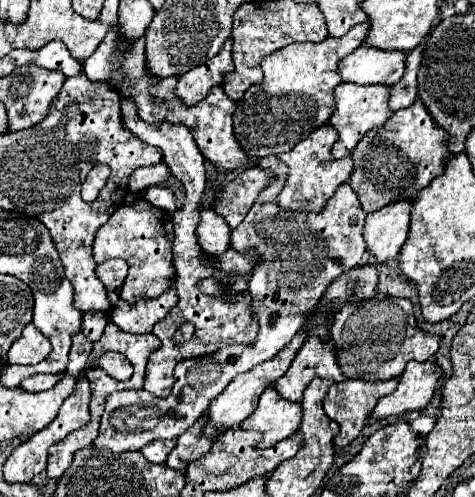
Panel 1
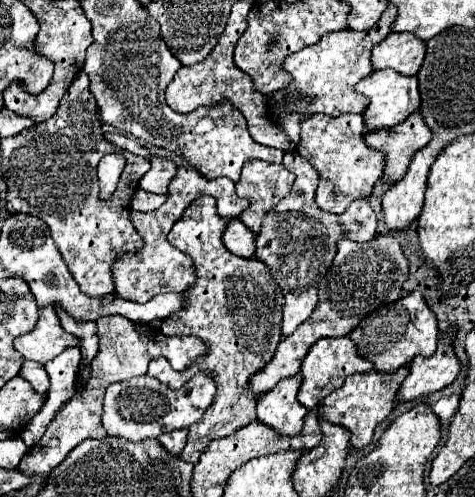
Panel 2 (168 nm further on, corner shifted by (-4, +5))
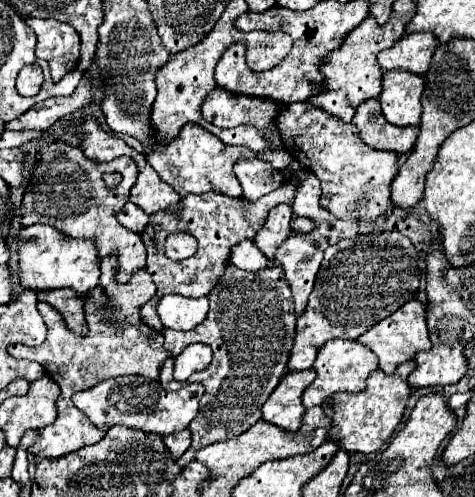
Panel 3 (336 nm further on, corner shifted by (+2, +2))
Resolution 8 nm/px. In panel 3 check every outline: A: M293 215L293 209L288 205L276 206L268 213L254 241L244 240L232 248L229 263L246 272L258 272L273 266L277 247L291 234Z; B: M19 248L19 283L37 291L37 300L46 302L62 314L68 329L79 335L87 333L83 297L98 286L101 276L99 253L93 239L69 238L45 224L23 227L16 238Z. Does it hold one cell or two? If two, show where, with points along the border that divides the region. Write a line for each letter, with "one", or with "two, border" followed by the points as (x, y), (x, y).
A: two, border (254, 241), (255, 245), (273, 262)
B: two, border (37, 291), (40, 289), (67, 287), (73, 289), (82, 297)

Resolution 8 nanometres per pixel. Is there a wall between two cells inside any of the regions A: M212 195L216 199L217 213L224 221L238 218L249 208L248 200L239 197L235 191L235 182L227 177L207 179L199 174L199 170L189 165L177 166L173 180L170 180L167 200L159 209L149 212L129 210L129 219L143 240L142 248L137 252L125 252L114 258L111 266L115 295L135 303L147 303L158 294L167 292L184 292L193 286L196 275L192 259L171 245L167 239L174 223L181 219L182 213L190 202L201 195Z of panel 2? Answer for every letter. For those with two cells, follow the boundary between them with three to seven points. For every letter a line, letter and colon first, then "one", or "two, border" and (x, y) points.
A: one

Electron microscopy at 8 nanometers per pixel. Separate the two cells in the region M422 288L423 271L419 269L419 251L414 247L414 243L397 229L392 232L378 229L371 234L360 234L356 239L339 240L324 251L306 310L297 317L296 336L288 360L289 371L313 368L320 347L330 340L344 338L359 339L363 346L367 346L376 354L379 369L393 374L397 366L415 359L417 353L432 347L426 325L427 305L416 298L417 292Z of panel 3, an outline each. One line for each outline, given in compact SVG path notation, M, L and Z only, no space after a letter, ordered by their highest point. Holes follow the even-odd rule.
M378 229L371 234L360 234L356 239L339 240L324 251L306 310L297 317L289 371L313 368L320 347L330 340L360 339L372 326L415 299L422 288L419 251L397 229L392 232Z
M415 298L404 306L401 306L396 312L384 318L378 324L372 326L370 330L362 334L359 341L363 346L370 348L379 360L379 369L387 374L393 374L403 362L415 359L420 351L427 351L432 347L429 338L429 331L426 325L427 305Z

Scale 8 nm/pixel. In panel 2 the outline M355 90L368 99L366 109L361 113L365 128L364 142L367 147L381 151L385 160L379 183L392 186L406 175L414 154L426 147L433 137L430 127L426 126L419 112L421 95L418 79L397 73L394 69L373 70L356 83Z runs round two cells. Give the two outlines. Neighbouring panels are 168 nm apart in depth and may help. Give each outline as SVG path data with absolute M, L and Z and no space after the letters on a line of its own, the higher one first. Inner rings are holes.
M394 69L373 70L370 75L356 83L355 90L368 99L366 109L361 113L364 121L364 132L390 128L403 123L409 115L419 111L421 106L417 77L402 75Z
M416 111L403 123L390 128L364 132L367 147L381 151L385 160L379 183L394 185L406 175L410 160L418 150L430 143L433 134L426 126L422 114Z

